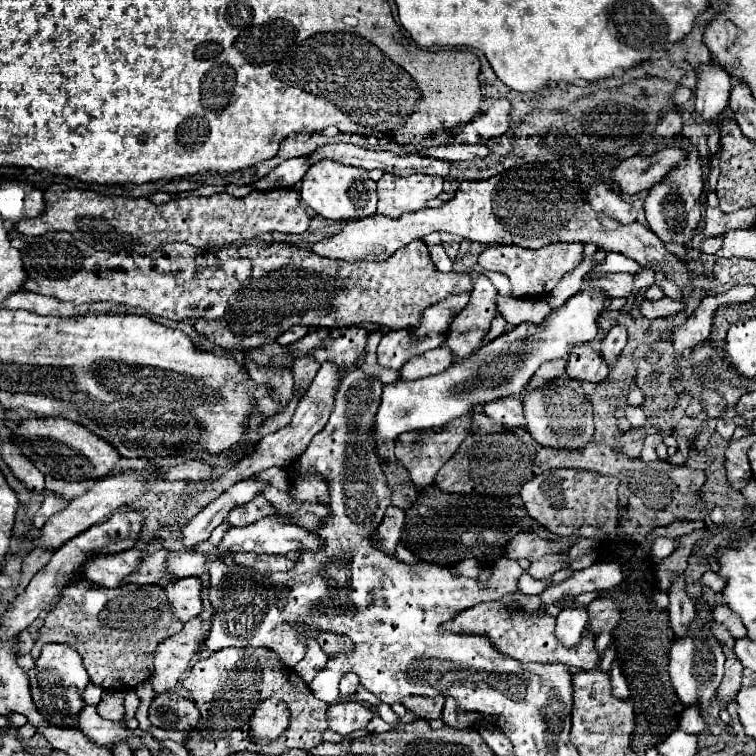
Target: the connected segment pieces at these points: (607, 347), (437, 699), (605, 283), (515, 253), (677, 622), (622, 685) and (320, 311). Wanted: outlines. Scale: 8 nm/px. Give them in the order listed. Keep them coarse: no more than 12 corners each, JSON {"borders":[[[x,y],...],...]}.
{"borders":[[[615,324],[601,340],[601,356],[615,362],[627,346],[627,330]],[[405,696],[401,704],[425,720],[441,718],[443,696]],[[603,274],[597,282],[613,298],[635,294],[635,274]],[[489,246],[479,266],[509,276],[517,298],[547,296],[583,246]],[[683,576],[669,592],[669,622],[675,640],[687,634],[695,604]],[[617,664],[611,668],[611,684],[619,698],[629,698],[627,680]],[[423,240],[387,262],[273,242],[219,248],[251,280],[195,330],[225,350],[291,326],[413,328],[473,290]]]}

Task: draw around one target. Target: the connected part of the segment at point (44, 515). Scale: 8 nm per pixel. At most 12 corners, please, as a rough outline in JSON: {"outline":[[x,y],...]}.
{"outline":[[47,494],[33,526],[43,528],[45,522],[67,508],[71,500],[59,494]]}

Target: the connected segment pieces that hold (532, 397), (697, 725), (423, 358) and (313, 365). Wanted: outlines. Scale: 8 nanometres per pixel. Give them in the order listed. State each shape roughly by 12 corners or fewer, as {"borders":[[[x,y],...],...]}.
{"borders":[[[561,376],[521,398],[541,446],[581,450],[593,408],[579,380]],[[697,706],[685,708],[679,728],[699,734],[705,720]],[[435,350],[407,360],[399,380],[419,380],[447,370],[451,350]],[[309,356],[293,360],[293,392],[309,390],[319,364]]]}

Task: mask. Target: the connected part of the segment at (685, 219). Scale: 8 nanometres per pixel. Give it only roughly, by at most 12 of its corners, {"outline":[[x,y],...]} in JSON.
{"outline":[[689,158],[645,198],[649,228],[689,244],[701,220],[701,164]]}

